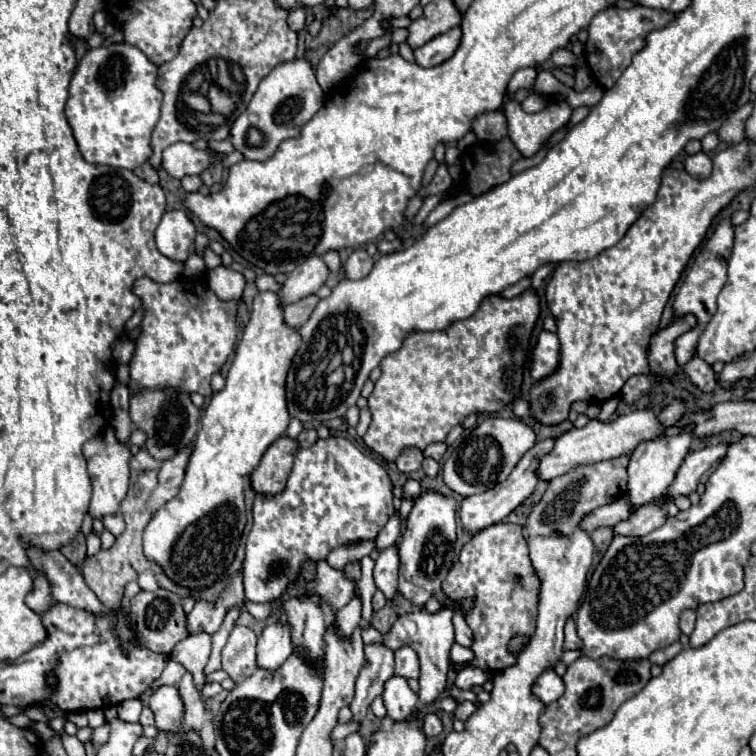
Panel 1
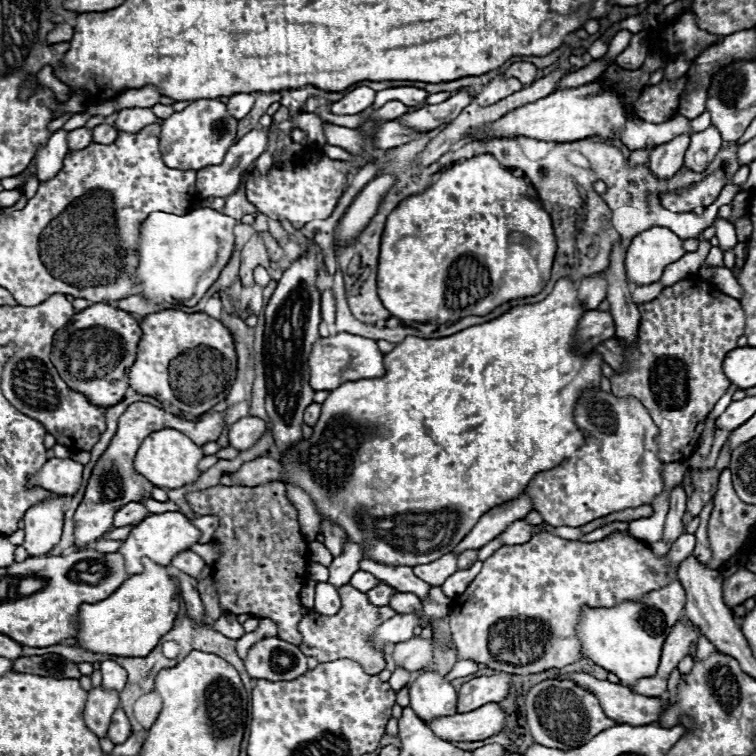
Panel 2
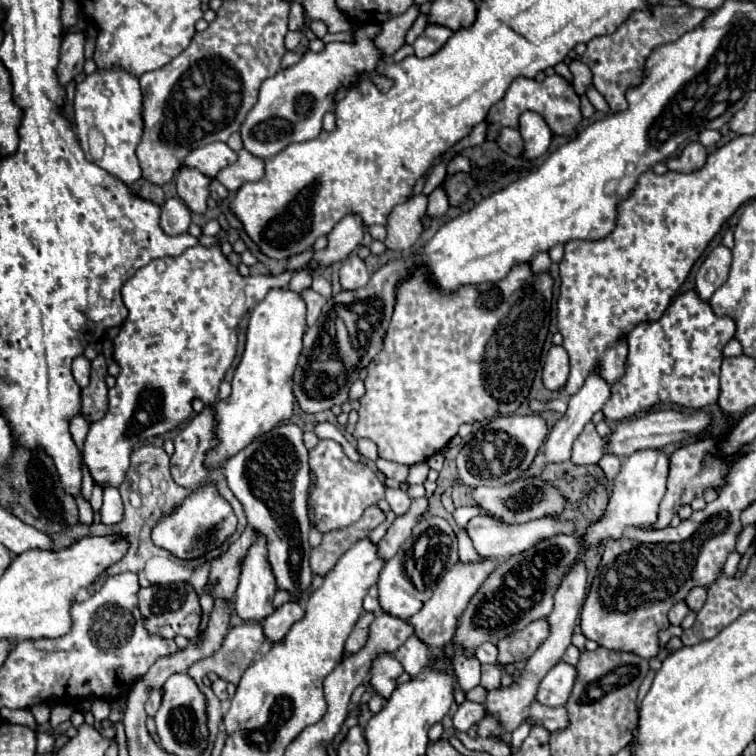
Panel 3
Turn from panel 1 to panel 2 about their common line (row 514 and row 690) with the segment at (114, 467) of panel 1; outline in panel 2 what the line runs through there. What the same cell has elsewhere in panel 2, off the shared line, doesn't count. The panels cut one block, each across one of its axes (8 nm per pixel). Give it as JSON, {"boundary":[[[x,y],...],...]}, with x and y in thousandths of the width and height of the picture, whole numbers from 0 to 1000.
{"boundary":[[[124,910],[116,915],[116,937],[111,937],[111,955],[114,960],[130,974],[140,976],[143,958],[148,952],[148,942],[159,934],[156,915],[146,915],[138,910]]]}

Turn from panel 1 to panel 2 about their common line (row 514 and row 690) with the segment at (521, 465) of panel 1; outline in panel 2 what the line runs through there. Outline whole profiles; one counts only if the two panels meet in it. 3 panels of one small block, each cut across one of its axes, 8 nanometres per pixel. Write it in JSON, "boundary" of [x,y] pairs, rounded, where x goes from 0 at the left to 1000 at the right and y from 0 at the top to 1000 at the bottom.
{"boundary":[[[672,892],[627,897],[616,902],[606,915],[606,942],[624,942],[640,931],[661,929],[672,921],[672,910],[675,910]]]}

